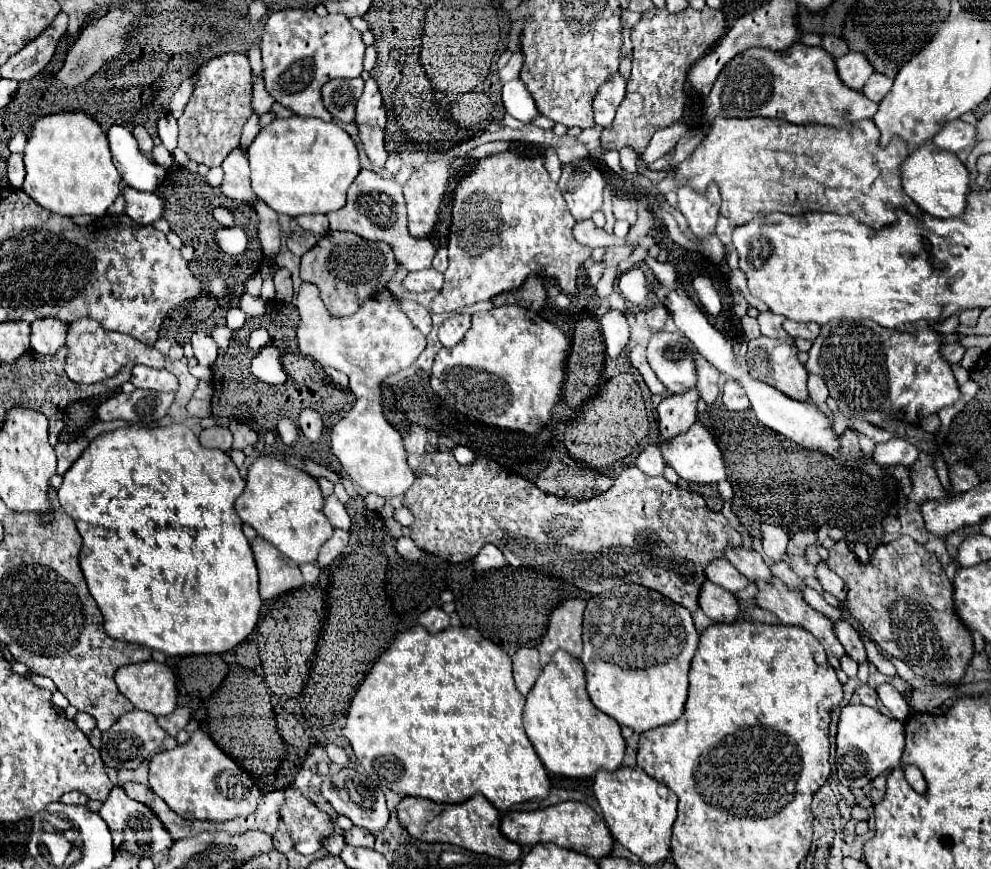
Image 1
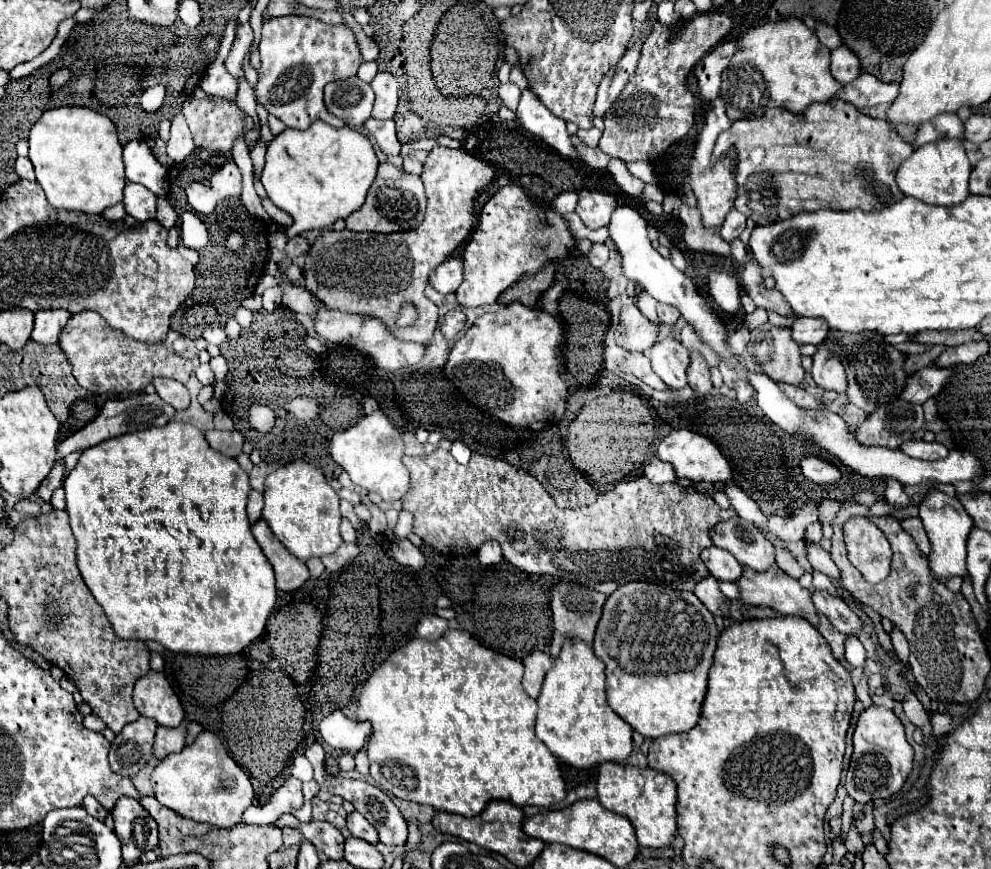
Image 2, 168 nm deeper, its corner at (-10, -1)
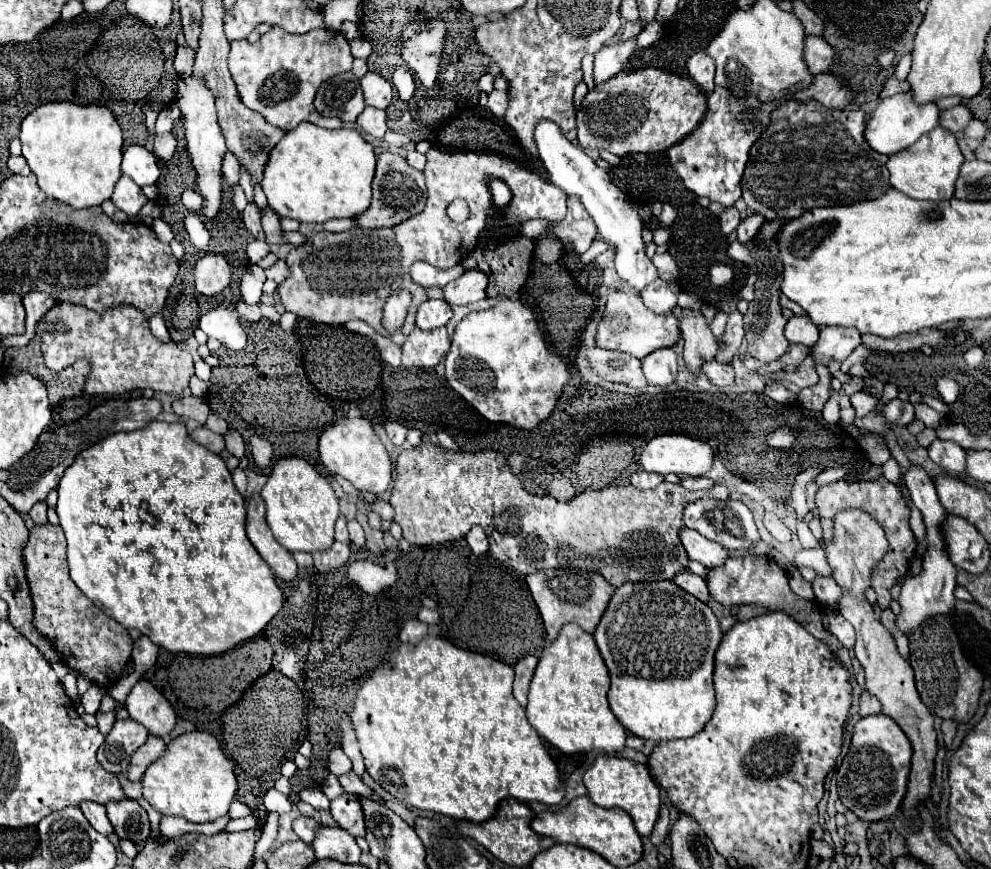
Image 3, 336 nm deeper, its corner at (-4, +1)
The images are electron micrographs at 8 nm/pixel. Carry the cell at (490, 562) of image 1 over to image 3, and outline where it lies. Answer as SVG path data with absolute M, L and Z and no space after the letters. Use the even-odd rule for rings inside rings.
M473 526L471 532L465 536L465 540L467 540L467 544L469 544L469 548L471 548L471 552L473 552L475 556L487 554L487 550L489 550L489 538L487 538L487 534L483 532L483 528Z

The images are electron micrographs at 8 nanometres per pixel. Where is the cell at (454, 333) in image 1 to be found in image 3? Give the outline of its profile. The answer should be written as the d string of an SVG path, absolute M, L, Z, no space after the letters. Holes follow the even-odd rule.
M427 300L417 310L417 326L421 330L443 328L451 320L453 310L445 300Z

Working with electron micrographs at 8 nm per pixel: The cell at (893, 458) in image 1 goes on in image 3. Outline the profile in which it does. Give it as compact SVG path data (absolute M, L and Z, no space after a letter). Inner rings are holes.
M933 440L931 446L927 448L929 452L929 458L939 464L943 470L951 472L951 474L959 474L963 476L965 474L965 450L955 444L955 442L949 442L949 440Z

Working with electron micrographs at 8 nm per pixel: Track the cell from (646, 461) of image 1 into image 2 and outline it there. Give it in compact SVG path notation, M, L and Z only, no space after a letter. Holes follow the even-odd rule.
M653 458L645 470L643 470L643 476L653 482L653 484L663 484L663 482L675 482L675 474L673 474L673 468L665 462L661 462L659 458Z

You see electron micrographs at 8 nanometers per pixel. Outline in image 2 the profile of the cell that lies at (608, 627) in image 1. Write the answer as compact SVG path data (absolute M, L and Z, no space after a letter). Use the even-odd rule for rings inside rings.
M627 582L619 586L603 606L603 616L593 642L595 654L607 666L605 674L609 706L645 738L659 738L691 730L701 716L717 640L719 630L713 614L701 604L701 600L695 598L693 592L647 582Z

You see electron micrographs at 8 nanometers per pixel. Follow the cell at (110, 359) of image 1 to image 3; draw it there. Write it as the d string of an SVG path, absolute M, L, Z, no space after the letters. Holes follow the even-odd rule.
M61 302L51 308L49 314L43 316L39 322L37 334L41 336L41 352L45 358L45 364L51 370L63 370L71 366L77 360L87 360L91 364L91 372L85 378L85 392L87 394L123 394L129 390L143 390L153 388L155 392L169 392L173 396L179 396L183 388L189 384L189 378L193 376L193 358L189 352L177 348L177 344L163 344L159 342L151 330L145 316L135 308L113 308L99 316L97 312L91 312L83 306Z

